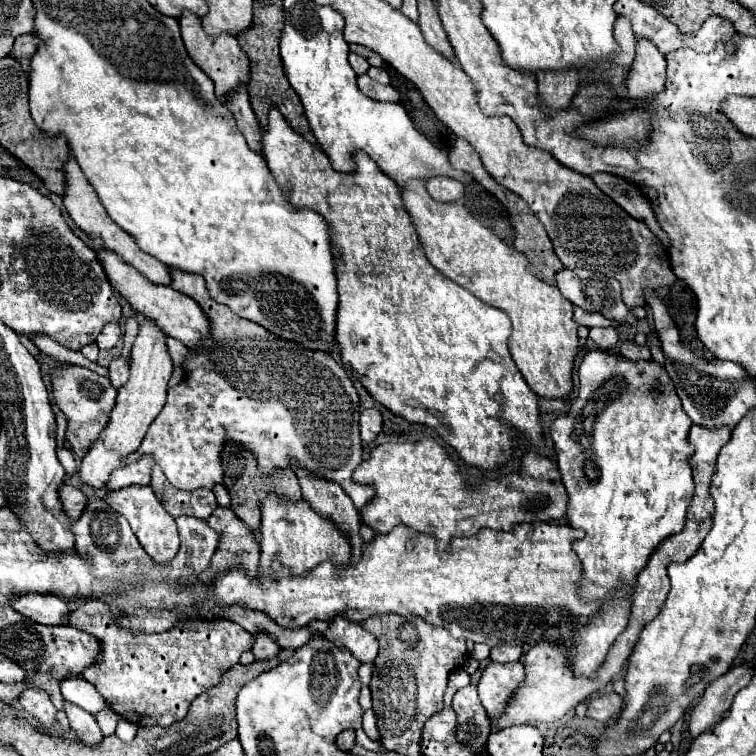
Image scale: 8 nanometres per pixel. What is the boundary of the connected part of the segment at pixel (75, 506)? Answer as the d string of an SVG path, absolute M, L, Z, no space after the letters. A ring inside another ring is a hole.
M61 485L59 487L59 499L61 499L61 507L67 515L67 519L77 519L77 515L81 515L81 507L85 507L85 495L71 487L71 485Z

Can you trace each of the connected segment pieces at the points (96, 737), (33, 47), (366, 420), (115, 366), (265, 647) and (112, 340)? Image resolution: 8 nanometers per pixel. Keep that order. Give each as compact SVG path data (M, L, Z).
M65 703L65 713L71 721L73 731L77 733L77 737L83 745L97 747L103 741L103 733L93 715L89 715L87 711L81 711L79 707L73 707L71 703Z
M29 33L29 35L21 35L21 37L17 37L17 43L13 45L13 51L11 51L11 55L13 57L17 57L17 61L21 63L21 67L23 67L23 71L31 71L31 57L35 55L35 51L37 51L37 45L39 45L39 35L35 33Z
M365 409L361 413L361 439L365 443L373 441L379 431L381 431L381 425L383 425L383 415L379 409Z
M119 355L119 357L115 357L115 359L111 361L111 365L109 365L109 379L111 379L111 383L113 383L117 389L129 379L129 363L125 361L123 355Z
M257 635L255 637L255 645L253 645L253 655L255 655L255 661L267 661L267 659L273 659L279 655L279 647L267 637L267 635Z
M111 323L99 333L97 345L99 345L99 349L111 349L117 345L117 339L119 339L119 325Z

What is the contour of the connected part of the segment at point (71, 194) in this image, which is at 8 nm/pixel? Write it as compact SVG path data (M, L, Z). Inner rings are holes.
M69 155L69 159L63 163L63 171L65 171L65 193L63 193L63 203L65 203L65 207L67 207L69 215L71 215L71 219L75 221L75 225L77 225L83 233L87 233L89 237L93 237L93 241L97 239L97 241L103 243L105 249L117 253L127 265L135 267L135 269L137 269L139 273L143 273L151 283L169 285L169 283L171 283L169 267L163 265L161 261L157 261L155 257L143 253L143 251L135 245L133 237L127 235L113 219L109 219L109 215L105 213L105 209L103 209L103 205L101 205L97 193L93 191L93 187L91 187L89 181L85 179L85 175L83 175L83 171L79 169L79 165L77 165L77 161L75 161L73 155Z

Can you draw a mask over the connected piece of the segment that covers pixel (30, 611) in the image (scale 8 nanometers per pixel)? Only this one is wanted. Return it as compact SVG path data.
M25 595L13 603L13 609L43 625L61 625L69 619L69 607L53 595Z

